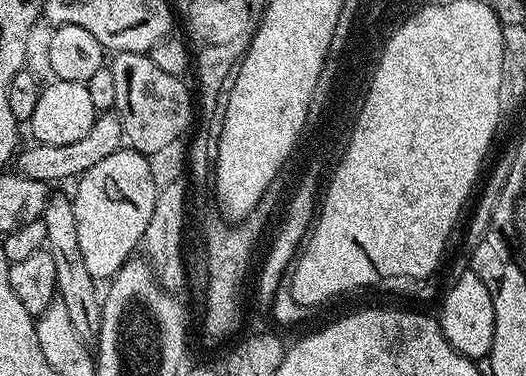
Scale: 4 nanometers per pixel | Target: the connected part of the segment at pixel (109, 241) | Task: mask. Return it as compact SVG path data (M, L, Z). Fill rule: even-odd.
M122 146L114 154L110 154L110 158L102 158L102 162L98 162L98 166L90 166L90 170L86 170L84 175L75 181L76 196L71 197L72 209L74 210L74 219L78 221L78 243L82 245L82 259L86 262L86 270L90 270L92 277L98 282L111 281L116 272L122 267L127 260L133 259L132 252L141 247L144 235L146 234L146 226L150 226L150 214L154 214L154 202L156 201L156 193L158 191L158 183L152 177L153 161L145 156L143 152L136 152L130 146Z

